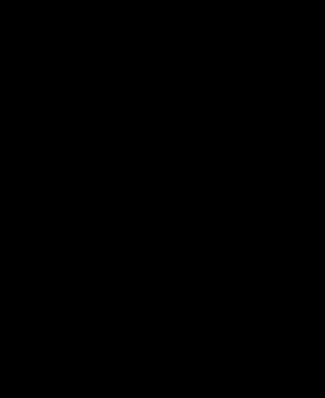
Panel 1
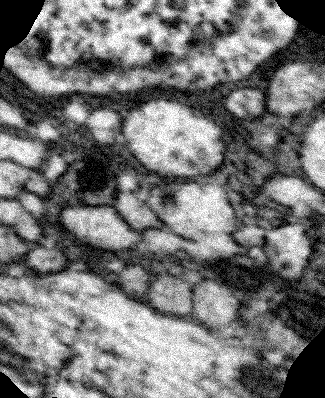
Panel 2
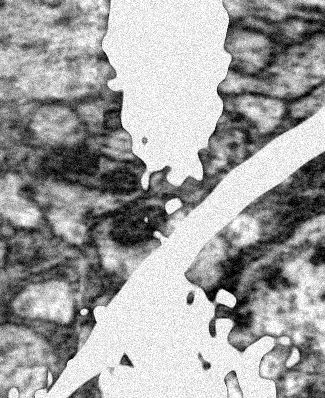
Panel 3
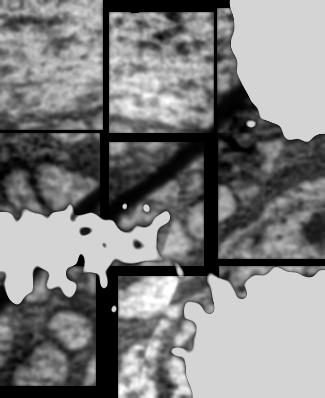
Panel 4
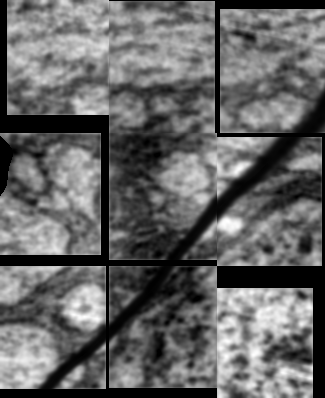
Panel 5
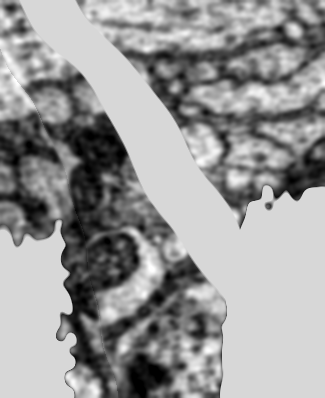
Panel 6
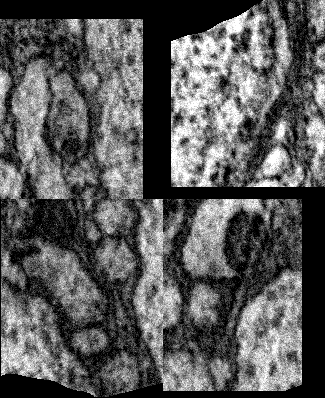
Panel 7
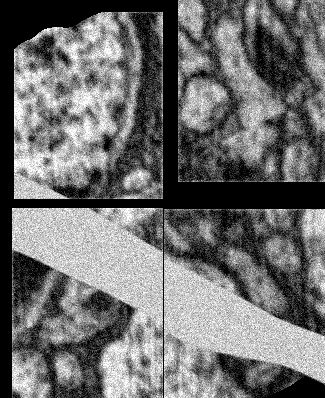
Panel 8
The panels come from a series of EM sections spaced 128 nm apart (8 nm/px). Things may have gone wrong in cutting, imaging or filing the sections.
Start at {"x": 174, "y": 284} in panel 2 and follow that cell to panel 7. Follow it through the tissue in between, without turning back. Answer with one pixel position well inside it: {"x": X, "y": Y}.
{"x": 114, "y": 218}

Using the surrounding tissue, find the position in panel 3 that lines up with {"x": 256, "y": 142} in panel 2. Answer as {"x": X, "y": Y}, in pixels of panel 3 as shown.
{"x": 88, "y": 277}

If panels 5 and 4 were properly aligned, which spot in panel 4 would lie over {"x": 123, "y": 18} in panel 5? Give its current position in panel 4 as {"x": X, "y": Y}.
{"x": 115, "y": 49}

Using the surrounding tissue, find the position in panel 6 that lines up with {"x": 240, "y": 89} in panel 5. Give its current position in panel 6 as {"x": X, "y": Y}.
{"x": 240, "y": 43}

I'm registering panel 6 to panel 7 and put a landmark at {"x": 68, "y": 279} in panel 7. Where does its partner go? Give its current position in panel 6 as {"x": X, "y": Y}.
{"x": 55, "y": 175}

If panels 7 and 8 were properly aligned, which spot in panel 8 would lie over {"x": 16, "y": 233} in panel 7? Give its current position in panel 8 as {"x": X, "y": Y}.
{"x": 186, "y": 224}

